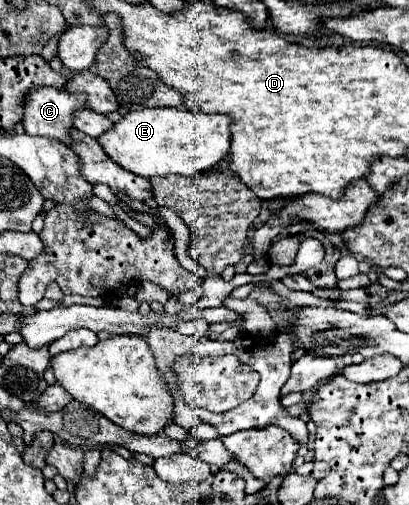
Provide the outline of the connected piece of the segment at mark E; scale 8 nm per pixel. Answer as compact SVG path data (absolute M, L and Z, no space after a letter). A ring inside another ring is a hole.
M143 109L123 115L109 131L97 141L109 159L123 169L151 179L157 175L195 175L209 171L215 163L227 157L229 149L229 125L227 115L203 115L187 109Z

